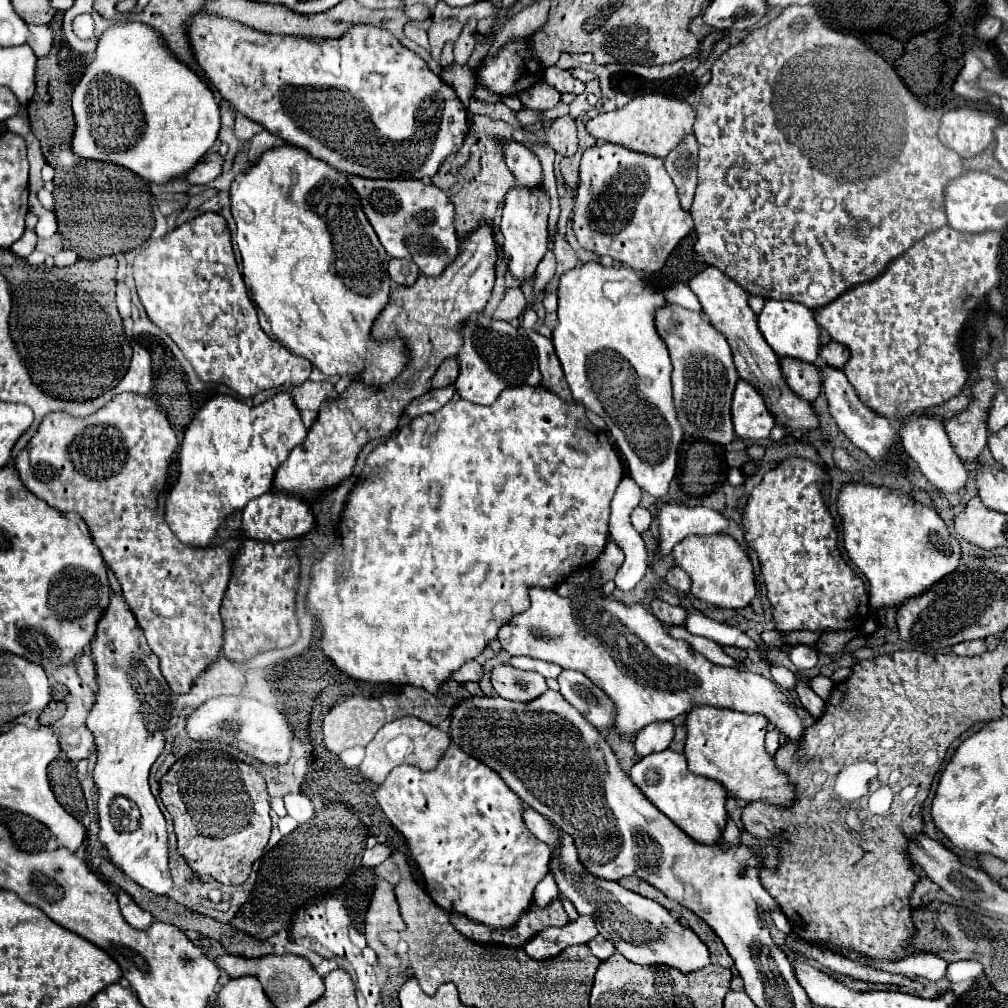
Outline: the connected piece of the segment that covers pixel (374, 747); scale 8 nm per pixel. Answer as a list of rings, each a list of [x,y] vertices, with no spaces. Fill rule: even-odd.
[[[401,717],[397,721],[387,723],[385,727],[381,727],[377,731],[373,741],[367,745],[365,759],[359,765],[359,773],[365,777],[365,781],[381,785],[385,781],[385,777],[391,773],[391,769],[401,763],[415,765],[421,771],[429,771],[429,769],[437,767],[437,763],[439,763],[441,755],[445,753],[445,749],[449,747],[449,743],[451,743],[449,733],[439,731],[437,727],[425,723],[417,717]]]

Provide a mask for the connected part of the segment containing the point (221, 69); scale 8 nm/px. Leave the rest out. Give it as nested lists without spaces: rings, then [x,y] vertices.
[[[197,15],[191,19],[189,27],[189,41],[195,51],[195,57],[199,65],[203,67],[205,75],[217,85],[219,93],[227,103],[243,113],[245,117],[261,123],[269,133],[281,137],[289,145],[297,145],[307,149],[313,157],[325,159],[331,167],[339,169],[345,175],[357,175],[357,177],[367,177],[367,179],[425,179],[433,177],[439,171],[439,165],[453,153],[457,153],[463,145],[463,139],[467,135],[467,109],[455,95],[455,91],[439,77],[435,75],[423,59],[419,59],[413,51],[401,47],[393,35],[387,31],[375,27],[375,25],[357,25],[353,27],[347,35],[341,39],[305,39],[305,37],[289,37],[289,35],[265,35],[259,31],[251,31],[251,27],[245,27],[241,23],[233,23],[229,19],[217,17],[217,15]]]

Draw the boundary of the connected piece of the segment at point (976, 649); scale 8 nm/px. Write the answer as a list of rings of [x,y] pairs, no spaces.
[[[965,641],[965,643],[957,643],[951,647],[955,655],[965,655],[965,657],[975,657],[987,651],[987,643],[985,641]]]

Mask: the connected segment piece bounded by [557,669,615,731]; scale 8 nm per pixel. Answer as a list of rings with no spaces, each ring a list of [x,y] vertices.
[[[561,671],[557,677],[559,681],[559,693],[599,731],[613,731],[613,703],[609,697],[597,689],[583,673],[577,671]]]

